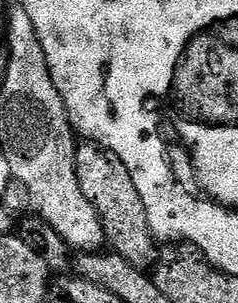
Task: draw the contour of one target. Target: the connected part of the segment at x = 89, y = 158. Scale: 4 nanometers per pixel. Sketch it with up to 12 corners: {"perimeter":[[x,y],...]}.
{"perimeter":[[77,147],[77,179],[108,245],[132,266],[155,235],[131,172],[110,150]]}

